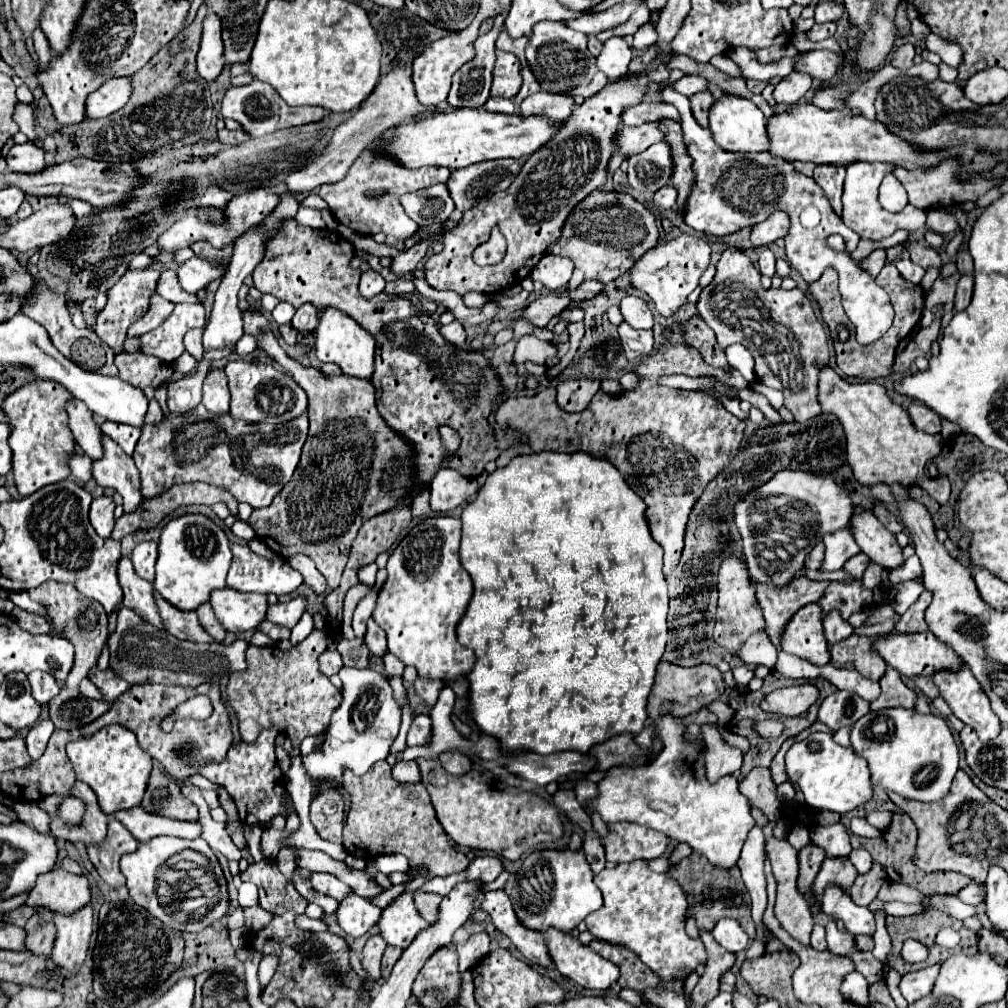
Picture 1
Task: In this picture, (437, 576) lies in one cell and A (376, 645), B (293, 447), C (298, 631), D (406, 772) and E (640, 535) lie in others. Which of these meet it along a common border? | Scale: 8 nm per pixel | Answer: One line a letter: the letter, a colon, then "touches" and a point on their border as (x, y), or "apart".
A: touches (384, 631)
B: apart
C: apart
D: apart
E: touches (469, 600)

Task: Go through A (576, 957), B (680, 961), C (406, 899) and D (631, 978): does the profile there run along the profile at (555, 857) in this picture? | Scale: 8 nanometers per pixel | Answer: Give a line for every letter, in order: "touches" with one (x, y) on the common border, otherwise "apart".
A: touches (558, 930)
B: touches (602, 896)
C: apart
D: apart

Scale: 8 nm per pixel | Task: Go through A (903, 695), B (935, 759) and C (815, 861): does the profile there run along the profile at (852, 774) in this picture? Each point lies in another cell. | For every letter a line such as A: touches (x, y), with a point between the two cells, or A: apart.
A: apart
B: touches (867, 765)
C: apart

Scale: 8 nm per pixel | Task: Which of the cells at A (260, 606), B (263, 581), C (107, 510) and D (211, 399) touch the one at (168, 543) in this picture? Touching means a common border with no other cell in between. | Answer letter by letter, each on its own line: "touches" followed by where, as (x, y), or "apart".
A: touches (215, 590)
B: touches (230, 564)
C: apart
D: apart

